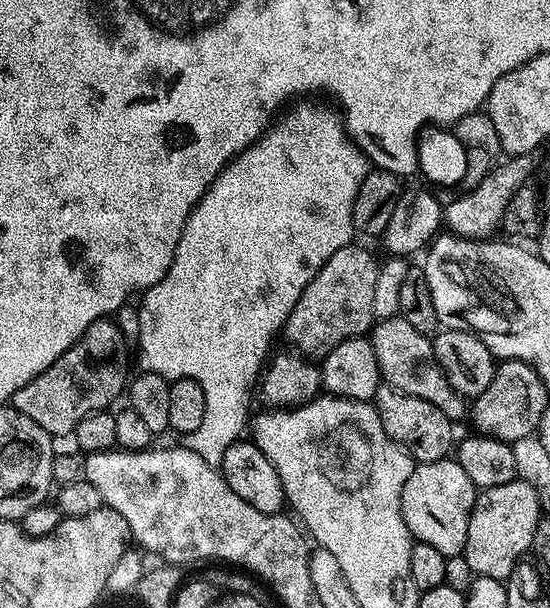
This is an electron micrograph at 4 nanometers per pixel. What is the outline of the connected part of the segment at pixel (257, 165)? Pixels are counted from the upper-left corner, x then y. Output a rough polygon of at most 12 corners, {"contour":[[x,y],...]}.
{"contour":[[295,104],[204,191],[143,293],[145,372],[245,435],[268,347],[353,243],[370,171]]}

